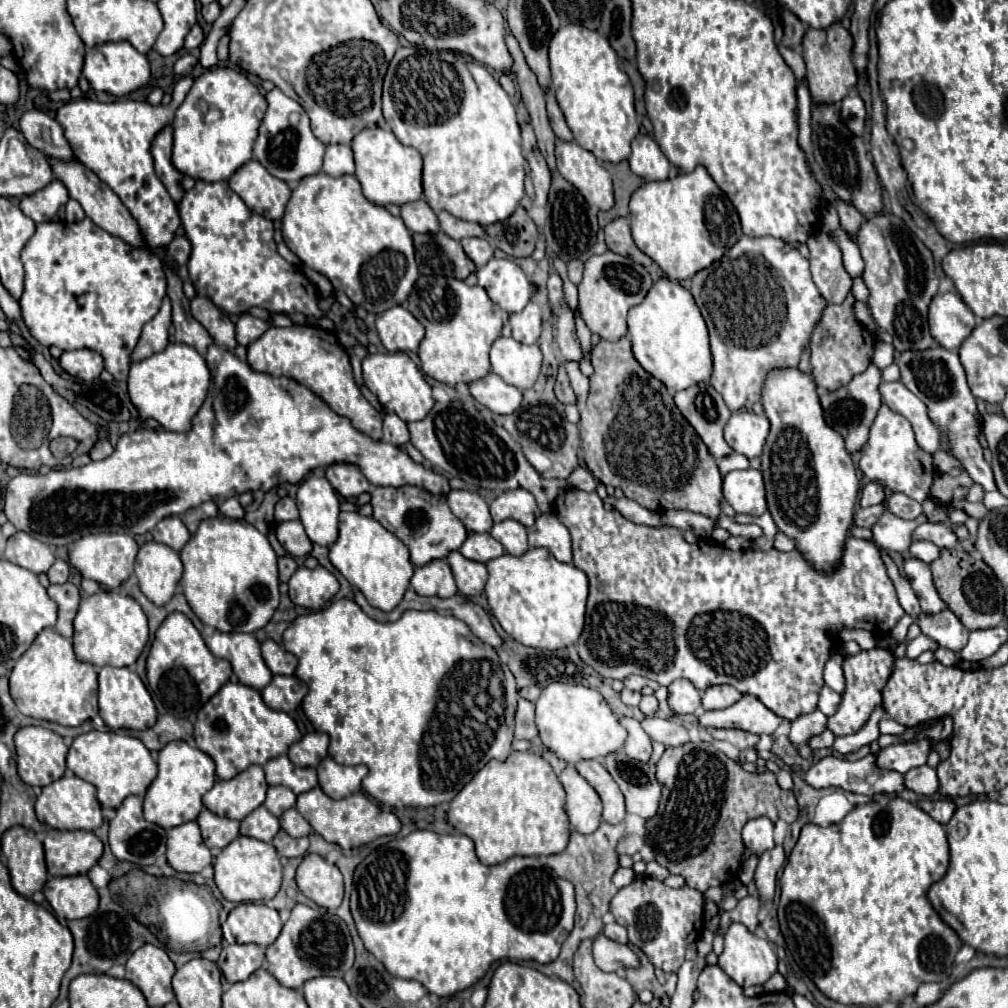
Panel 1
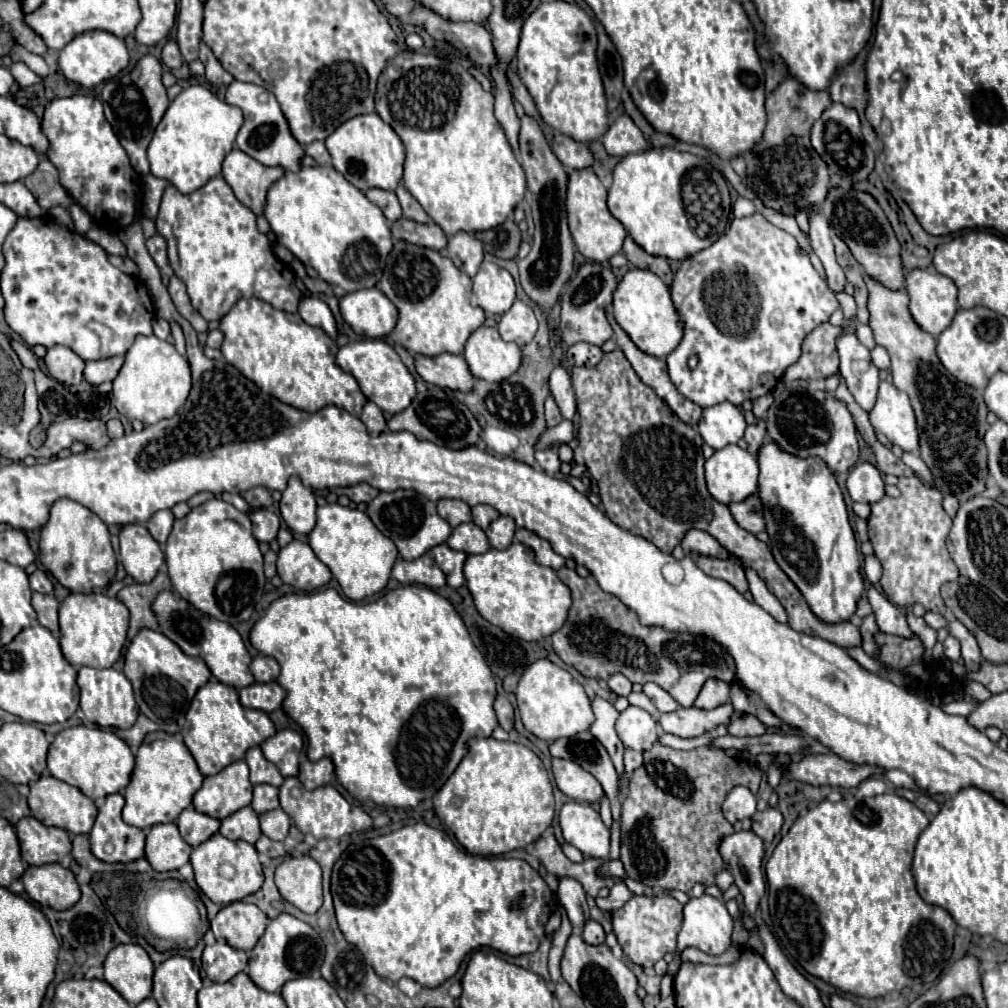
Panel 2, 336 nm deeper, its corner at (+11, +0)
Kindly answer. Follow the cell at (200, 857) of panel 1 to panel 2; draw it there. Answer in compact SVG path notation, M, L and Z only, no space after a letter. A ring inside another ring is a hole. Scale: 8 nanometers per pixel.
M176 823L154 825L146 833L146 859L156 871L174 871L190 861L192 847L180 837Z

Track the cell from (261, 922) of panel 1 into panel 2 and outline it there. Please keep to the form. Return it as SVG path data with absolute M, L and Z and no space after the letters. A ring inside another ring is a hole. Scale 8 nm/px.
M234 901L222 907L216 919L226 943L244 951L254 949L268 925L268 917L256 905L246 901Z

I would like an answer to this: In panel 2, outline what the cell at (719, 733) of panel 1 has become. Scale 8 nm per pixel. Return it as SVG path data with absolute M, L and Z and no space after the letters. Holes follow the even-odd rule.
M754 715L738 717L728 725L728 733L734 737L754 737L754 735L762 735L764 731L766 727Z

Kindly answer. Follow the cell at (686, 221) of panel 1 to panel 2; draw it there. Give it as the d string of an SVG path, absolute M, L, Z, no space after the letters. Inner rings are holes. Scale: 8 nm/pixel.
M650 147L644 153L624 157L612 177L608 209L648 255L682 261L718 241L728 227L732 209L728 185L710 159L678 153L670 147Z

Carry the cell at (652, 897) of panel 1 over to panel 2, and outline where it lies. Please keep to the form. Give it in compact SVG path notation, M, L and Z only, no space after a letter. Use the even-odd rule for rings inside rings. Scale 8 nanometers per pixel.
M632 895L620 909L612 913L612 925L626 957L640 967L654 967L654 963L666 953L676 951L676 939L682 925L682 905L672 895Z

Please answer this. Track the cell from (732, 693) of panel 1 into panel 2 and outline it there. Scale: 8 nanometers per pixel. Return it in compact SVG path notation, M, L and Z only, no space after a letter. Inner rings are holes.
M708 679L700 691L700 695L694 701L694 707L698 709L714 709L718 705L728 703L730 699L730 685L720 679Z

